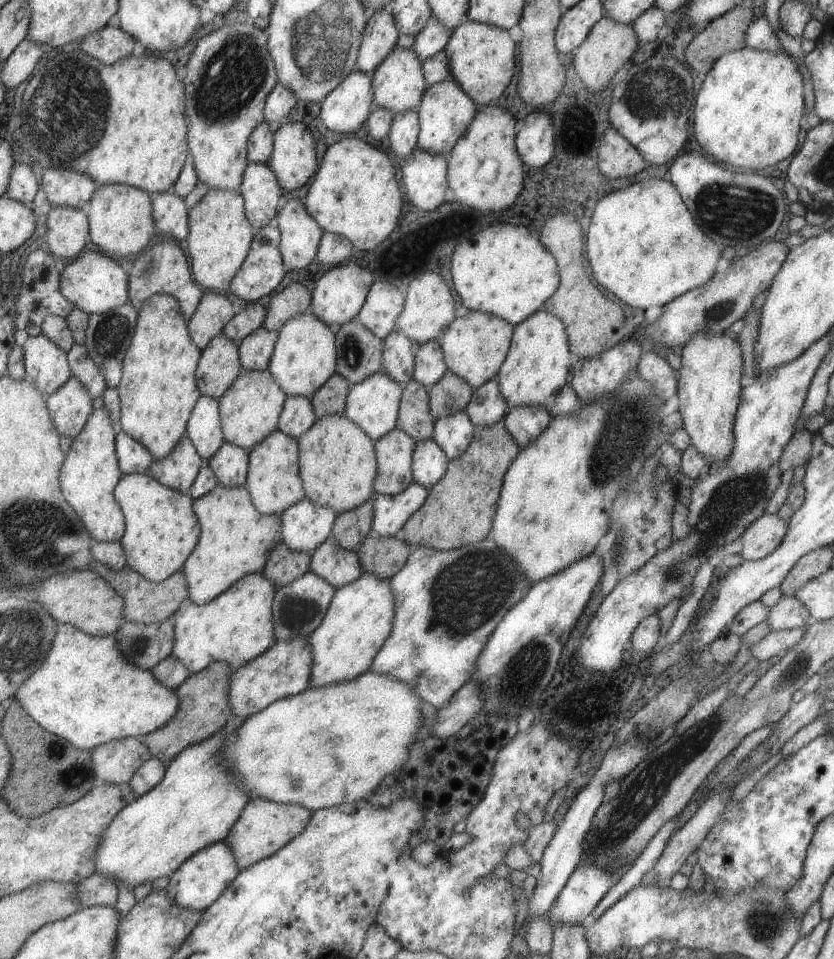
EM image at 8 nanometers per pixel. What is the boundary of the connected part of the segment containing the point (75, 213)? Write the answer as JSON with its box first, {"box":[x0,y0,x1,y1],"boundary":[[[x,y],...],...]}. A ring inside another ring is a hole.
{"box":[48,206,88,260],"boundary":[[[52,206],[48,215],[49,250],[57,259],[74,260],[88,242],[88,217],[82,209],[76,207]]]}

